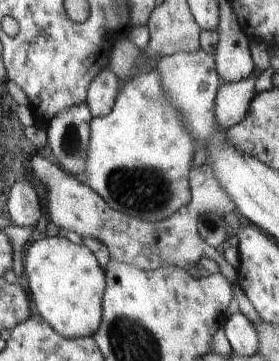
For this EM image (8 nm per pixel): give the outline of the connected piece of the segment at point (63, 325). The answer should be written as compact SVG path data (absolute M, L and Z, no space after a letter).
M50 238L34 242L23 257L24 275L28 279L29 300L34 306L35 313L62 338L93 337L102 321L102 300L105 290L105 272L98 266L98 260L86 246L76 245L65 238Z

